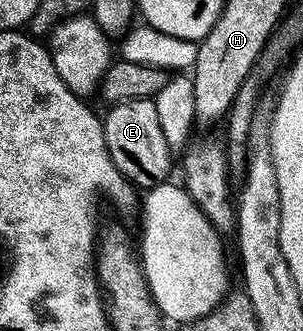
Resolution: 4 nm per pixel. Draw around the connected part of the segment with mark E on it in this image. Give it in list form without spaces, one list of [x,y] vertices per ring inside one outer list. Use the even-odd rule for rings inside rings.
[[[137,98],[112,105],[107,111],[109,111],[108,114],[103,118],[103,135],[115,167],[136,188],[150,188],[168,181],[172,177],[173,153],[166,144],[161,123],[157,120],[154,101],[150,98]]]

